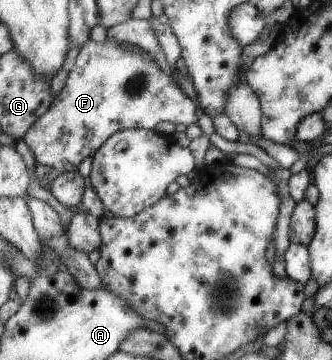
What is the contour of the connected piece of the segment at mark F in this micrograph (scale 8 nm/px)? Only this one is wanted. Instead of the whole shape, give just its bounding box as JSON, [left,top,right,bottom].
[25,39,200,173]

